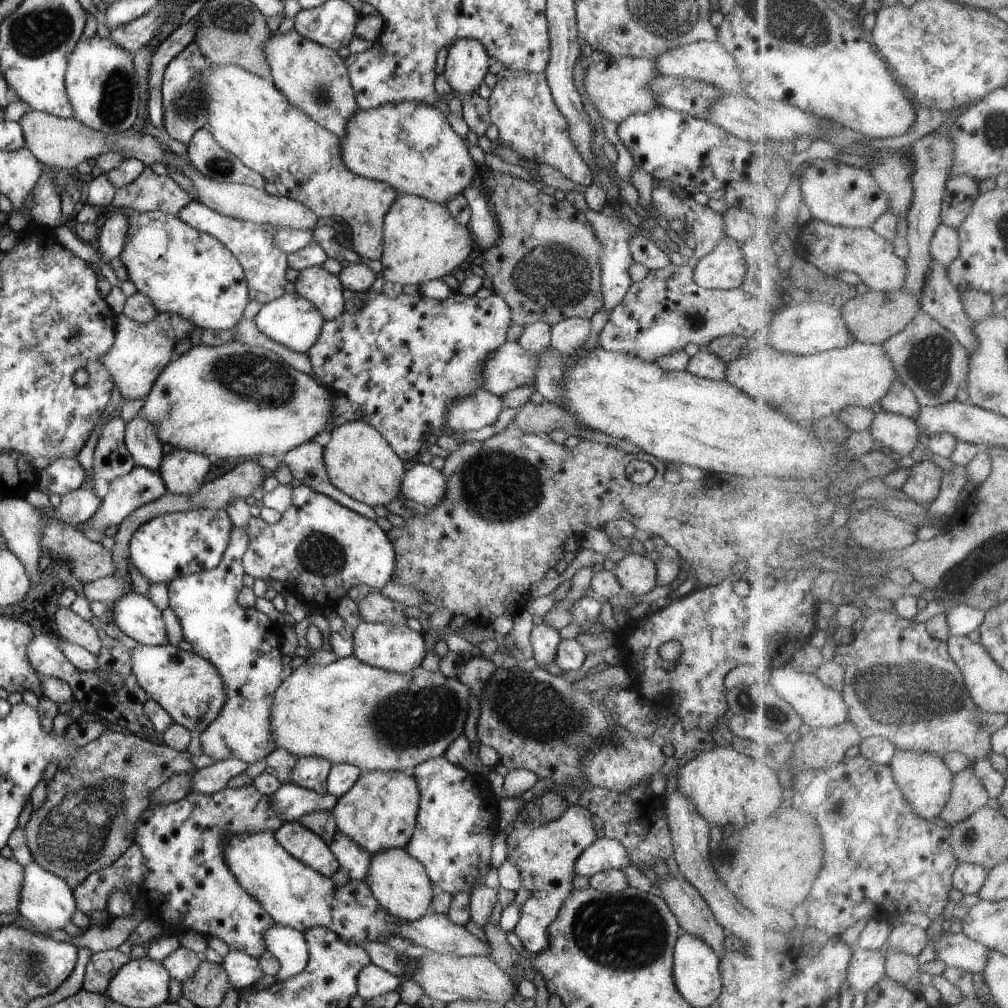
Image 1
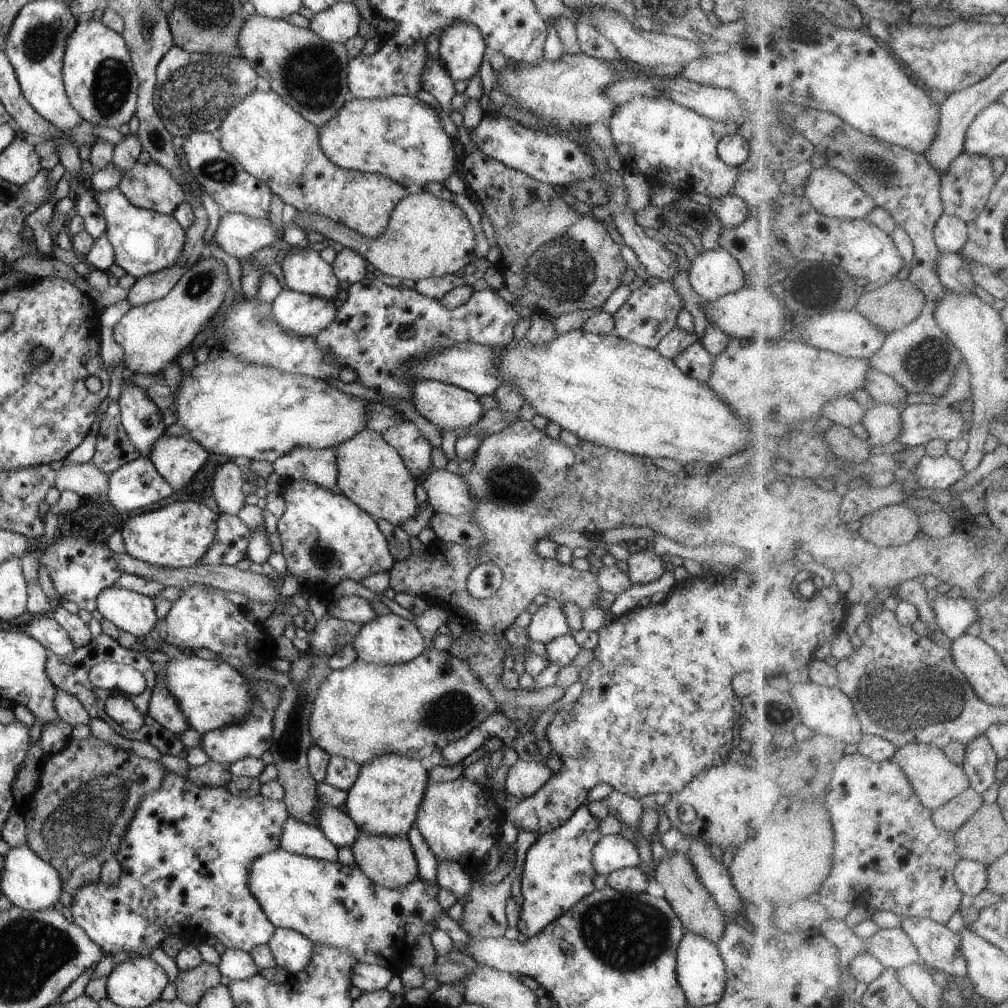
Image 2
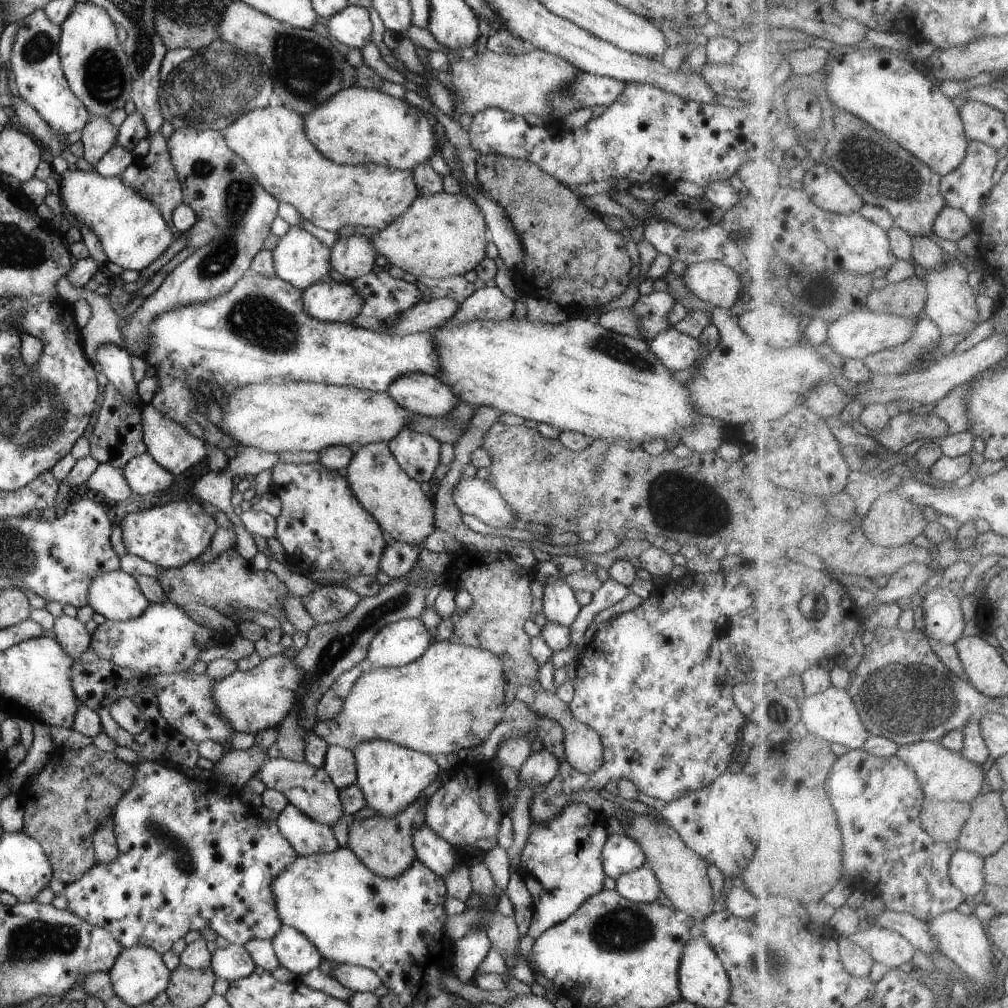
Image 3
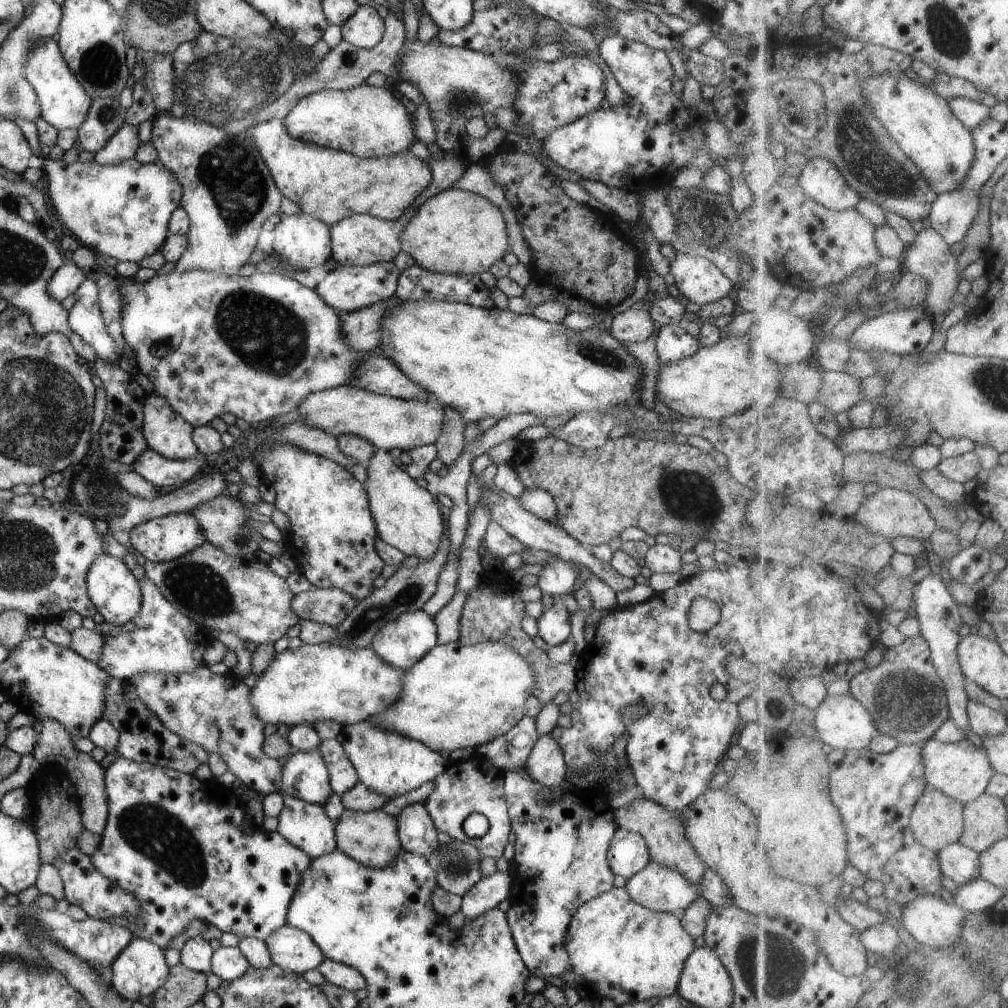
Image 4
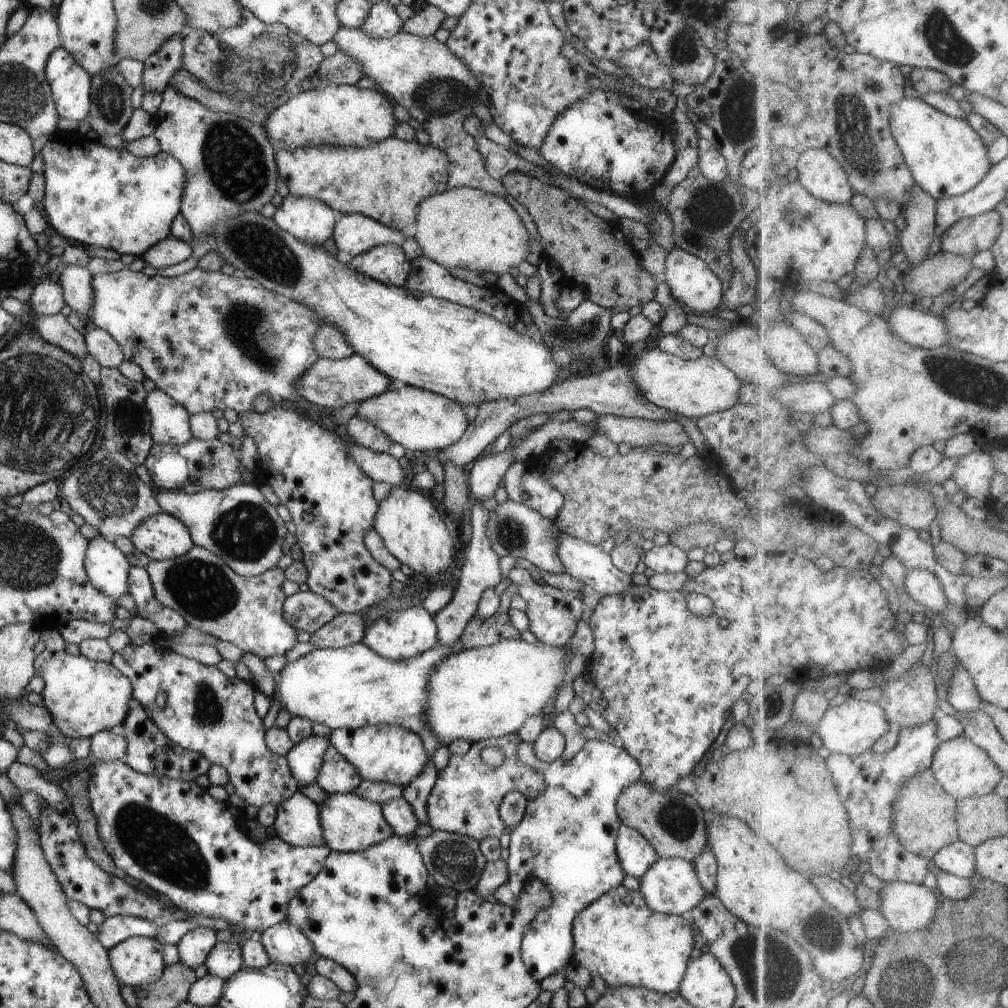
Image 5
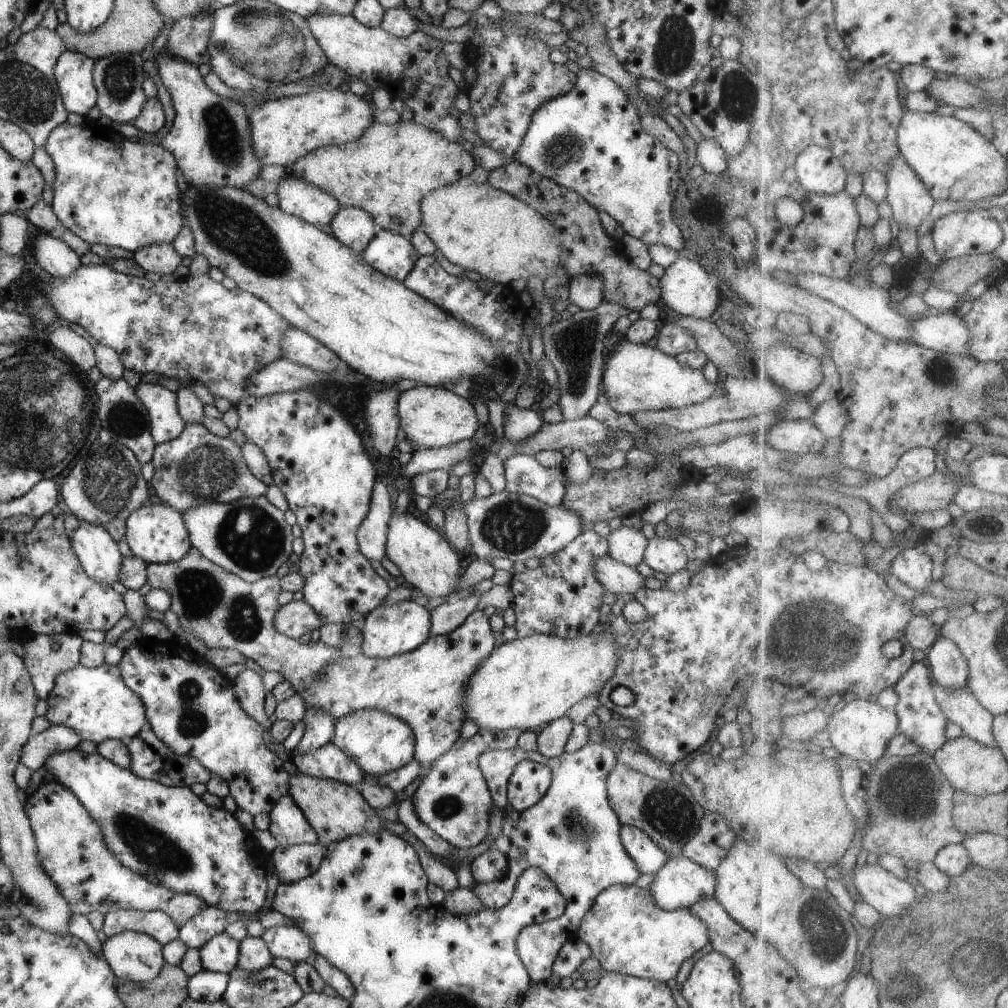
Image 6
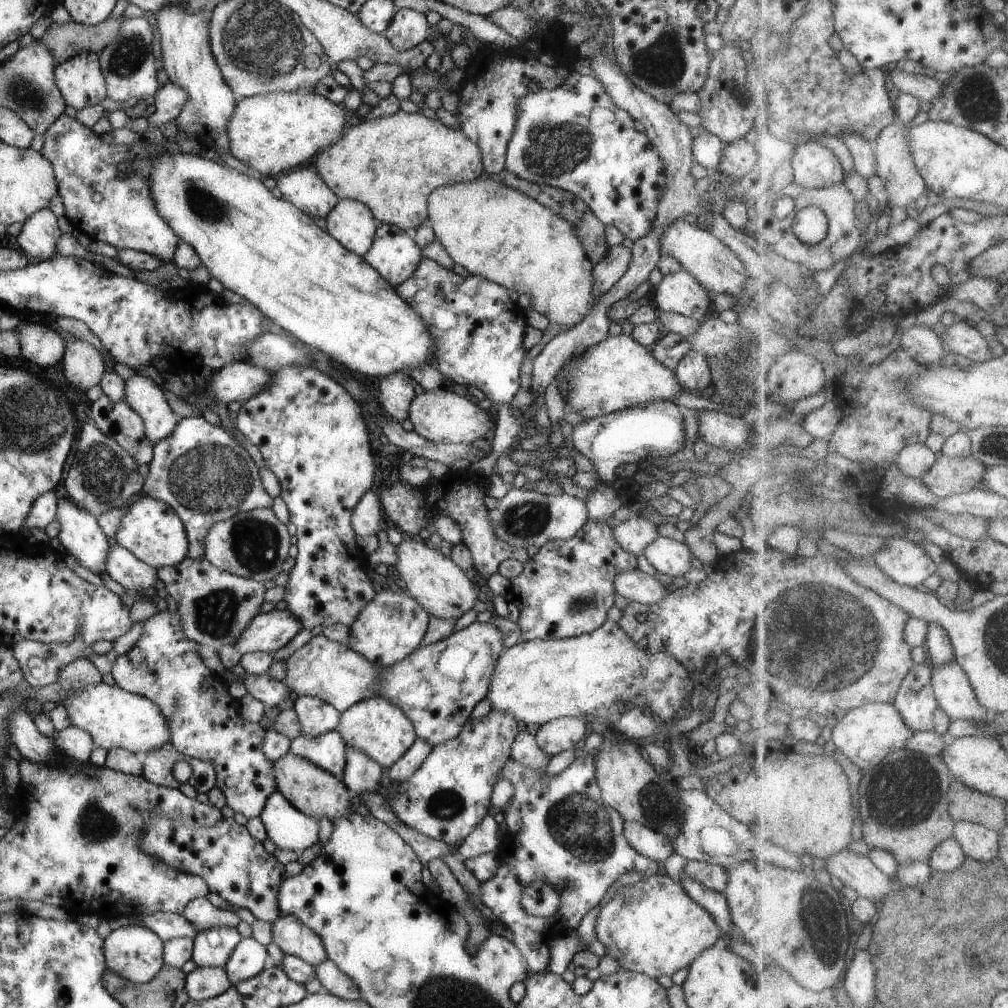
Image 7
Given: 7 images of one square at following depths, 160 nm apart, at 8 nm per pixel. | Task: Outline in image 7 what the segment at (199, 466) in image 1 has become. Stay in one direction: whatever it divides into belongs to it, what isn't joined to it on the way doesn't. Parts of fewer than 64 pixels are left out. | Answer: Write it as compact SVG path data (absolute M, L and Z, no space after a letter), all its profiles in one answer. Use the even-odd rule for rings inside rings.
M136 373L125 380L123 400L142 418L146 438L152 444L166 438L179 421L161 388L144 375Z

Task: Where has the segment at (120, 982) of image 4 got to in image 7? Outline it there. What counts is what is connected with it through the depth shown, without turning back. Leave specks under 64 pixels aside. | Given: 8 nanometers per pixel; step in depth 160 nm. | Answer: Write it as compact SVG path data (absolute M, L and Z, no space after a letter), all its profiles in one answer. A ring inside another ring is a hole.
M142 925L118 927L103 940L103 953L109 971L133 983L145 983L160 972L164 966L164 941L153 931Z

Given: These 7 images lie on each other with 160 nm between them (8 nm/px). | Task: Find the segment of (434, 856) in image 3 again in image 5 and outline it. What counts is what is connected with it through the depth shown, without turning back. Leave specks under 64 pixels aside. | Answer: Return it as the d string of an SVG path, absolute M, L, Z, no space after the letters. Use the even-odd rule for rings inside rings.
M401 796L383 802L382 814L386 822L393 828L394 835L399 837L416 837L414 831L421 825L421 821Z

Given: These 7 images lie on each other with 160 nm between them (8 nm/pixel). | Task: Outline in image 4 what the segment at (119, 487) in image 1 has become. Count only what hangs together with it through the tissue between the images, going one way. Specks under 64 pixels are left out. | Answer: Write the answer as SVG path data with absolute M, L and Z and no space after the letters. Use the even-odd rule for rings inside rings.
M148 448L132 465L144 480L151 482L156 488L172 488L174 484L178 488L202 472L202 466L208 462L207 455L198 453L189 459L169 459Z

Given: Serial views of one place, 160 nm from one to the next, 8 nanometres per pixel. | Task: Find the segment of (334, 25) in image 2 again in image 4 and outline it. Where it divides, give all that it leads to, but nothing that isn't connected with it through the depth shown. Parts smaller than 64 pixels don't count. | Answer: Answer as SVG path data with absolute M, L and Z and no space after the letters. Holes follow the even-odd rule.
M368 1L361 2L358 10L341 26L343 40L361 49L374 48L385 33L385 20Z

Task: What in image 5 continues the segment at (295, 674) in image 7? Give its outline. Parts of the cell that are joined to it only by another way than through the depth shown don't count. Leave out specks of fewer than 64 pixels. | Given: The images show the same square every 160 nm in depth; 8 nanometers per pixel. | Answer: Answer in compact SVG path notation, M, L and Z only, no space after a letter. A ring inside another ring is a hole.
M193 545L181 557L149 560L144 567L161 604L181 614L188 625L204 634L232 642L242 652L255 654L262 660L285 655L298 642L298 631L283 617L287 597L282 583L287 578L285 571L277 566L256 577L243 577L226 566L220 557Z

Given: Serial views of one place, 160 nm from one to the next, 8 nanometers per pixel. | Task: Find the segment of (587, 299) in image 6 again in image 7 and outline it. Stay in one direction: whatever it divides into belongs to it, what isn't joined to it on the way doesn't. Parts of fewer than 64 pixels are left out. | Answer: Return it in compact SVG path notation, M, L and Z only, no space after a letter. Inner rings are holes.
M624 245L609 246L604 258L593 268L594 292L599 298L616 284L616 281L628 270L633 259L631 250Z

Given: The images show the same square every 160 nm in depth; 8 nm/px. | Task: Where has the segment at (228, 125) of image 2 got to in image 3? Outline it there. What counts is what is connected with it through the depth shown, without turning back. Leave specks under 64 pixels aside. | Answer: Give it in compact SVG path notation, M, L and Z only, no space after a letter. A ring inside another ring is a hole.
M271 101L265 108L246 112L228 126L223 135L228 148L248 164L250 174L254 174L258 184L268 194L274 196L278 202L291 204L305 220L328 232L337 233L343 226L362 226L382 231L390 222L402 216L419 196L418 188L414 184L414 174L410 170L402 172L372 163L350 167L324 158L308 140L304 132L304 118L276 101Z

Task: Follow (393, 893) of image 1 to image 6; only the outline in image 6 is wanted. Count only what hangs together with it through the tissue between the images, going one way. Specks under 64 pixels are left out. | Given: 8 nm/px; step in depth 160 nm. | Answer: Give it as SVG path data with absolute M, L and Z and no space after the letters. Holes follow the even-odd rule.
M300 772L289 775L289 795L304 813L307 821L315 828L318 843L328 846L346 836L383 831L382 820L362 798L357 787L328 779L314 778Z

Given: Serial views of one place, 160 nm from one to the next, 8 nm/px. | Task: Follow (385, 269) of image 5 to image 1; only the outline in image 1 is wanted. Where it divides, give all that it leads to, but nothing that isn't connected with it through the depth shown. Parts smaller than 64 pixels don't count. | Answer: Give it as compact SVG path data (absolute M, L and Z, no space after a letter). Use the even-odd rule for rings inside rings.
M284 293L281 297L267 302L253 319L258 330L270 340L304 353L318 340L322 325L326 322L317 306L298 293Z

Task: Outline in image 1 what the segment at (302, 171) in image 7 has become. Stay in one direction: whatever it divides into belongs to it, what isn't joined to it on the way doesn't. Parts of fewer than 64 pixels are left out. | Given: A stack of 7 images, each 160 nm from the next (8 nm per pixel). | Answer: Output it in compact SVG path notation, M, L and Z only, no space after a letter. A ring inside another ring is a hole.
M314 265L292 273L291 279L296 292L306 300L312 301L325 320L333 319L344 311L345 289L338 275L326 271L322 265Z

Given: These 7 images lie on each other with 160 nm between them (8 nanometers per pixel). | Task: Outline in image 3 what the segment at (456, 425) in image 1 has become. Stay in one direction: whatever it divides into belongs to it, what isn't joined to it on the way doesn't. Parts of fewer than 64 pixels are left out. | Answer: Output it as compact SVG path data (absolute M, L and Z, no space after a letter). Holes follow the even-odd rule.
M426 374L400 376L388 386L387 394L404 410L433 418L449 418L462 402L440 378Z

